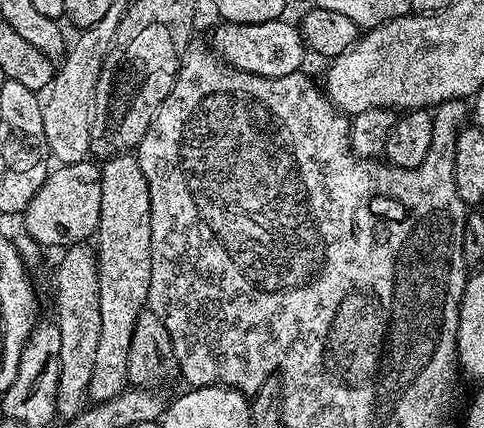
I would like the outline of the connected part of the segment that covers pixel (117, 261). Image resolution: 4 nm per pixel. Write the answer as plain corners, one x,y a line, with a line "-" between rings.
131,152
118,153
103,162
100,171
102,183
102,215
98,219
98,227
94,234
94,252
98,267
98,307
102,315
102,332
98,338
98,351
94,355
94,373
90,375
88,396
99,403
114,399
129,384
128,356
130,343
134,339
134,323
138,323
141,309
148,304
150,291
150,187
146,183
146,175
142,175
142,167

